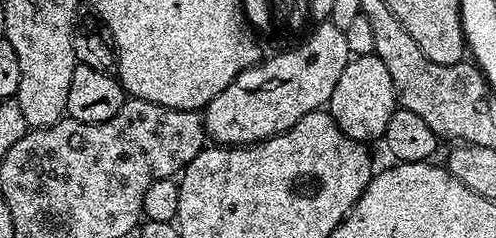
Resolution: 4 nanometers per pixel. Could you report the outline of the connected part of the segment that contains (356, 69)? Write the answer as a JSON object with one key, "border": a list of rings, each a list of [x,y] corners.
{"border":[[[374,54],[352,56],[345,70],[341,70],[341,79],[333,89],[329,105],[331,117],[339,129],[354,140],[378,141],[385,134],[385,126],[389,126],[389,118],[393,118],[396,107],[393,78],[389,78],[385,62],[381,62],[381,58]]]}

